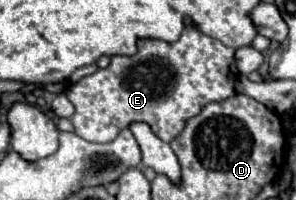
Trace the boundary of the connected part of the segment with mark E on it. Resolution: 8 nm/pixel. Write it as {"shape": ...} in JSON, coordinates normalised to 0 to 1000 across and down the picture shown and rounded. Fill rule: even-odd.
{"shape":[[[632,125],[618,145],[611,195],[591,215],[483,195],[463,215],[463,235],[470,235],[470,255],[449,285],[389,275],[361,345],[334,345],[328,365],[280,385],[274,405],[260,405],[220,445],[226,495],[253,525],[240,615],[253,635],[253,665],[274,675],[280,695],[321,705],[321,715],[368,715],[402,675],[402,655],[429,645],[436,615],[490,605],[510,625],[517,665],[537,695],[571,715],[618,655],[625,605],[659,585],[699,515],[753,505],[753,495],[774,495],[794,475],[794,410],[807,360],[797,305],[787,295],[787,245],[760,230],[740,200],[672,165],[645,125]]]}

